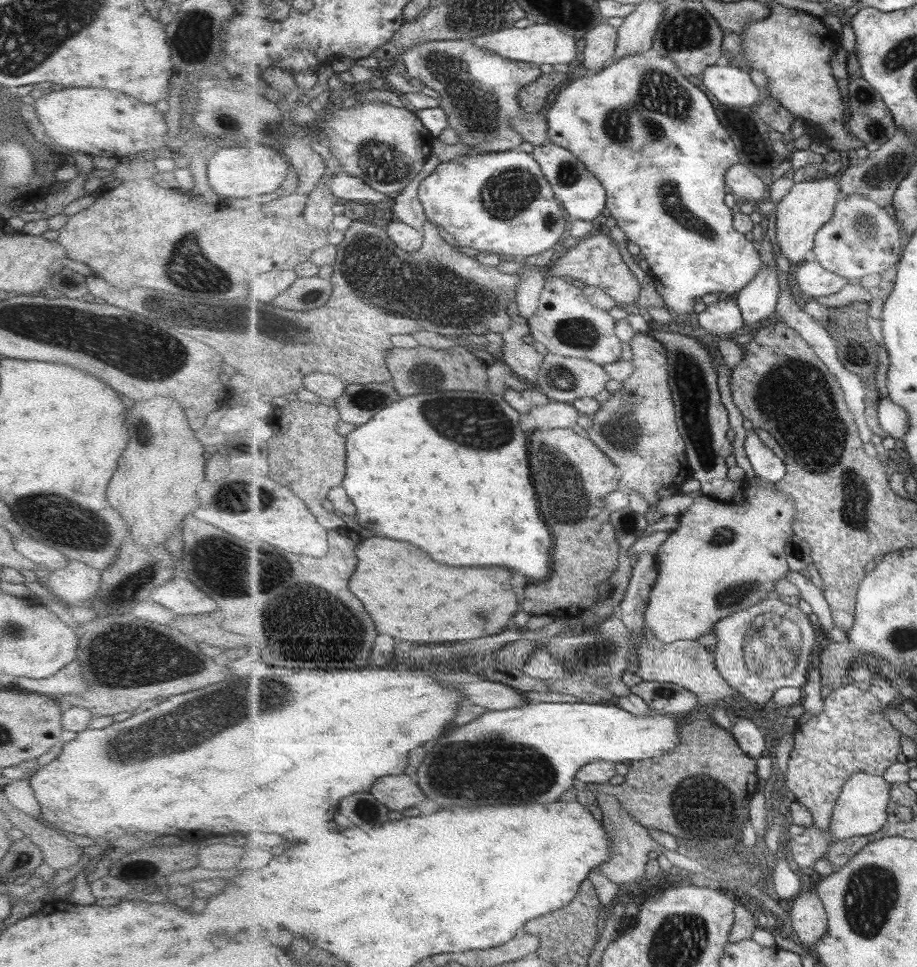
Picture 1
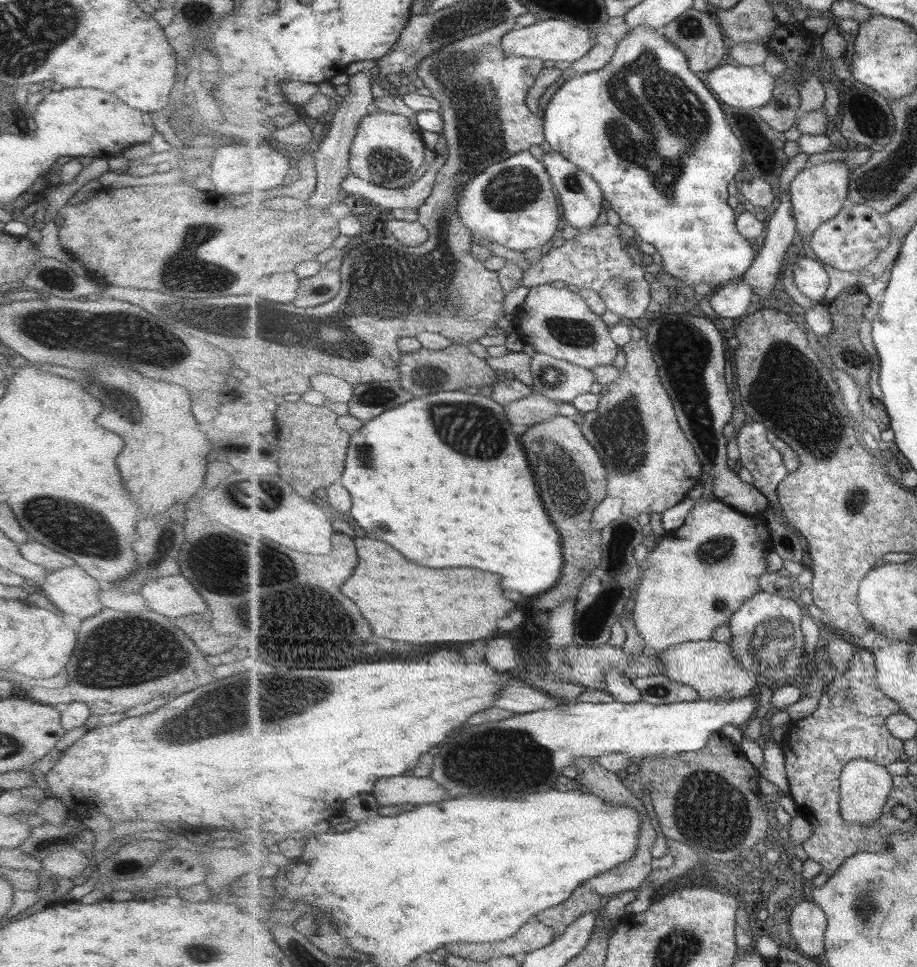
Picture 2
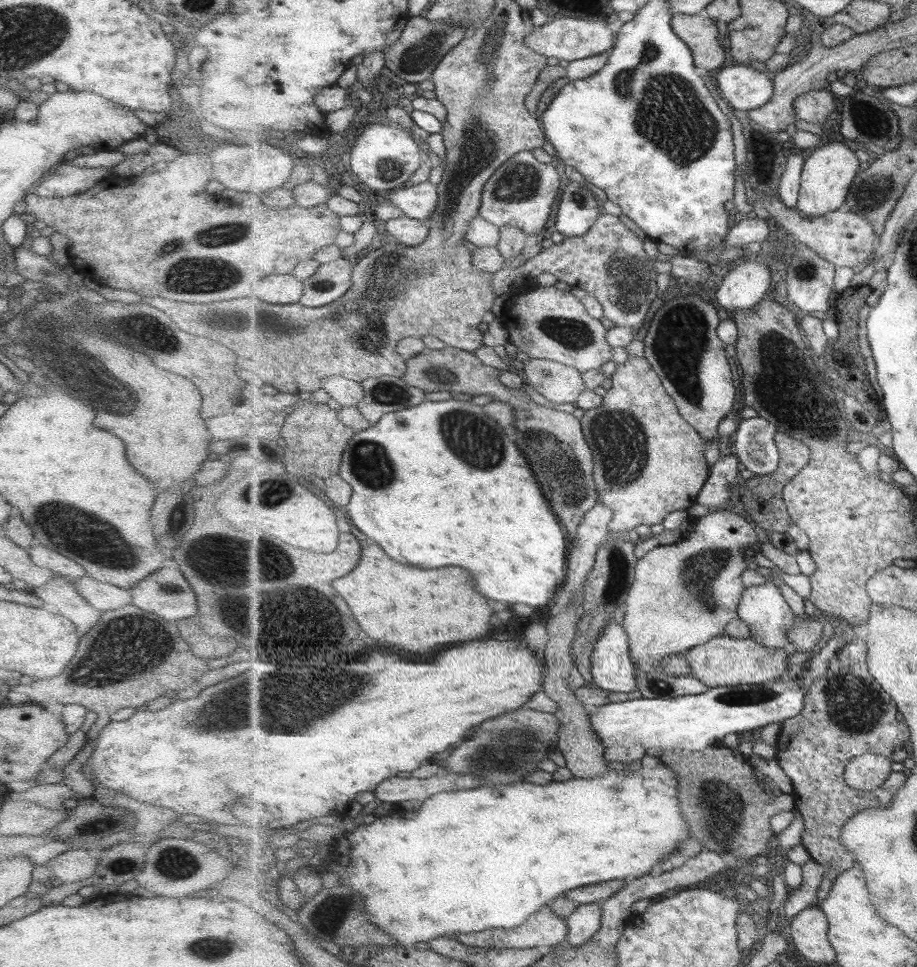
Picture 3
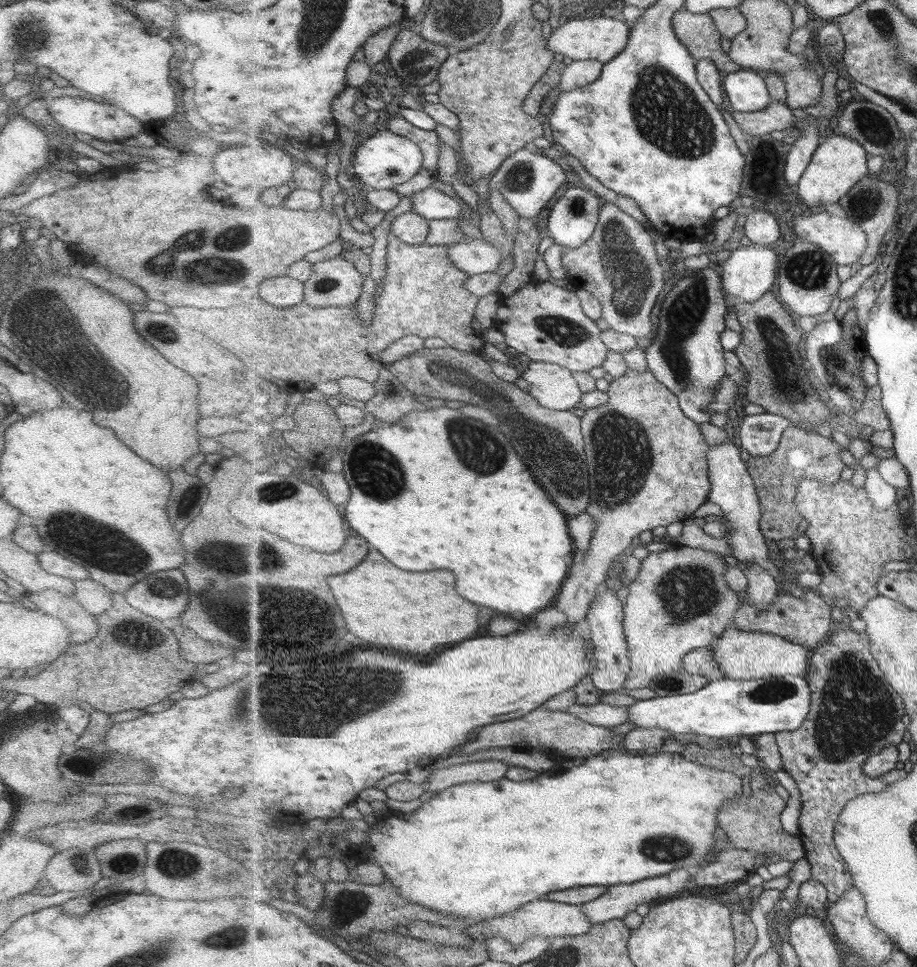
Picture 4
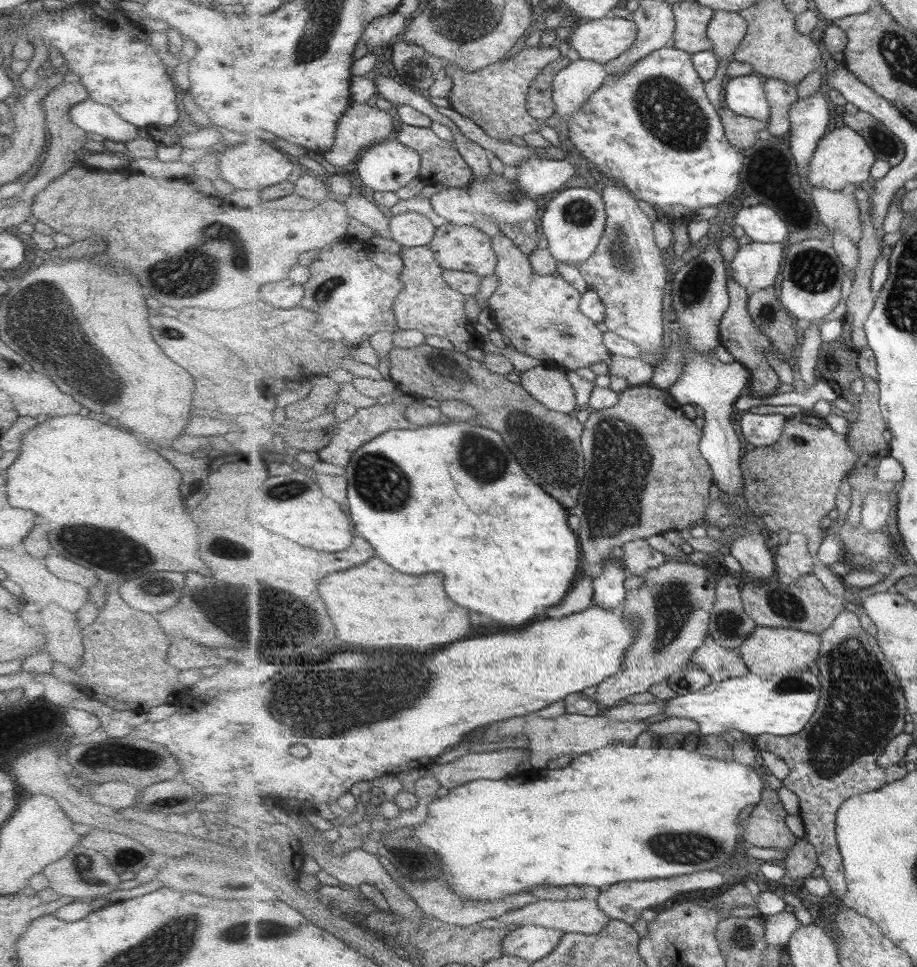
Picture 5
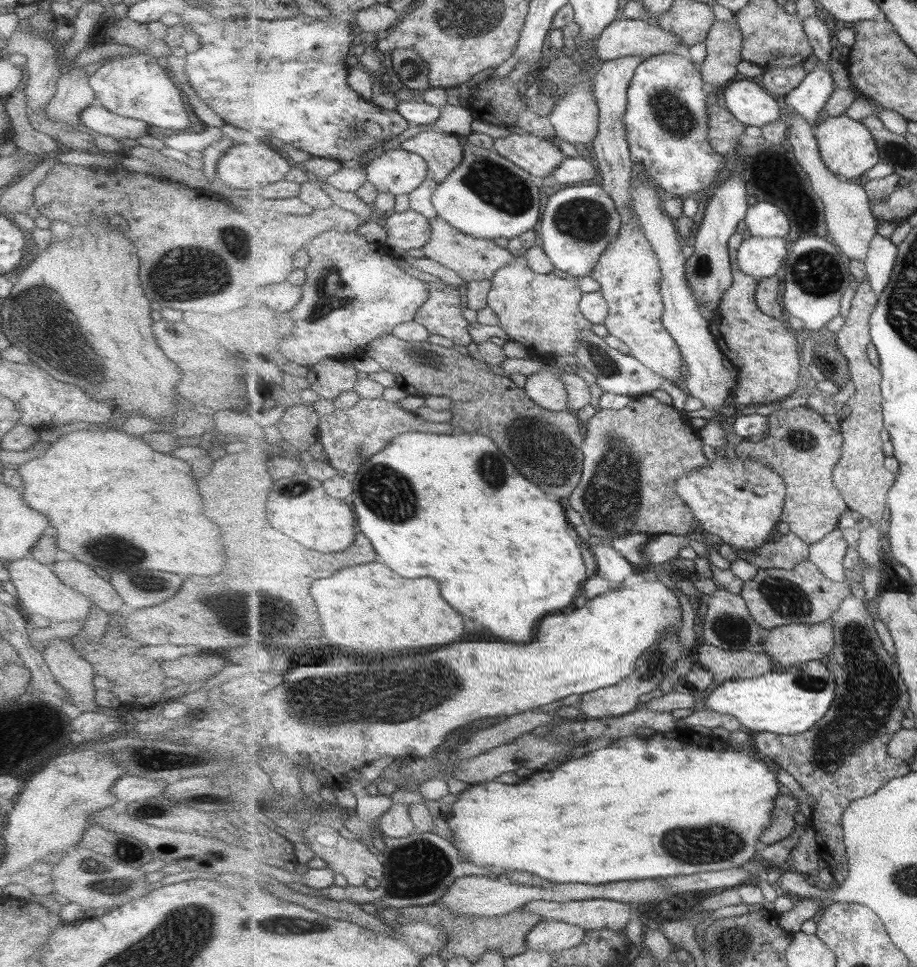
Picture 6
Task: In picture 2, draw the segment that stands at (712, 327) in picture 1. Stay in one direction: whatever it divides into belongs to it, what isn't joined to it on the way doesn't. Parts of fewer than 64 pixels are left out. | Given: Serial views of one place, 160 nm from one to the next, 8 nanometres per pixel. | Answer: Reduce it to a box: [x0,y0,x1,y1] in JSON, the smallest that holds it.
[708,279,754,321]

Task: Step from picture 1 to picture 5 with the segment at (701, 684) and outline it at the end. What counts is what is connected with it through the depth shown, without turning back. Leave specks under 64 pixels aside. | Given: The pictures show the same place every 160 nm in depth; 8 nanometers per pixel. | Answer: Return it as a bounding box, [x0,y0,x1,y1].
[738,626,822,675]

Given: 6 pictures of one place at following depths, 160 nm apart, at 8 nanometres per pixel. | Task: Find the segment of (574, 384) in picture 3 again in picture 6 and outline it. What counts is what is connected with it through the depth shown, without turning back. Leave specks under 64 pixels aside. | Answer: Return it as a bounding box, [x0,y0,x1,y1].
[524,370,569,412]

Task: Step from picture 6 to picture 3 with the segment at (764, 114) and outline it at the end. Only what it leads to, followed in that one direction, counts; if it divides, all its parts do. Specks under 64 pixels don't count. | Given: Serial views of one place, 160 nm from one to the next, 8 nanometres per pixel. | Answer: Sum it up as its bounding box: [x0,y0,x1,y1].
[716,54,791,111]

